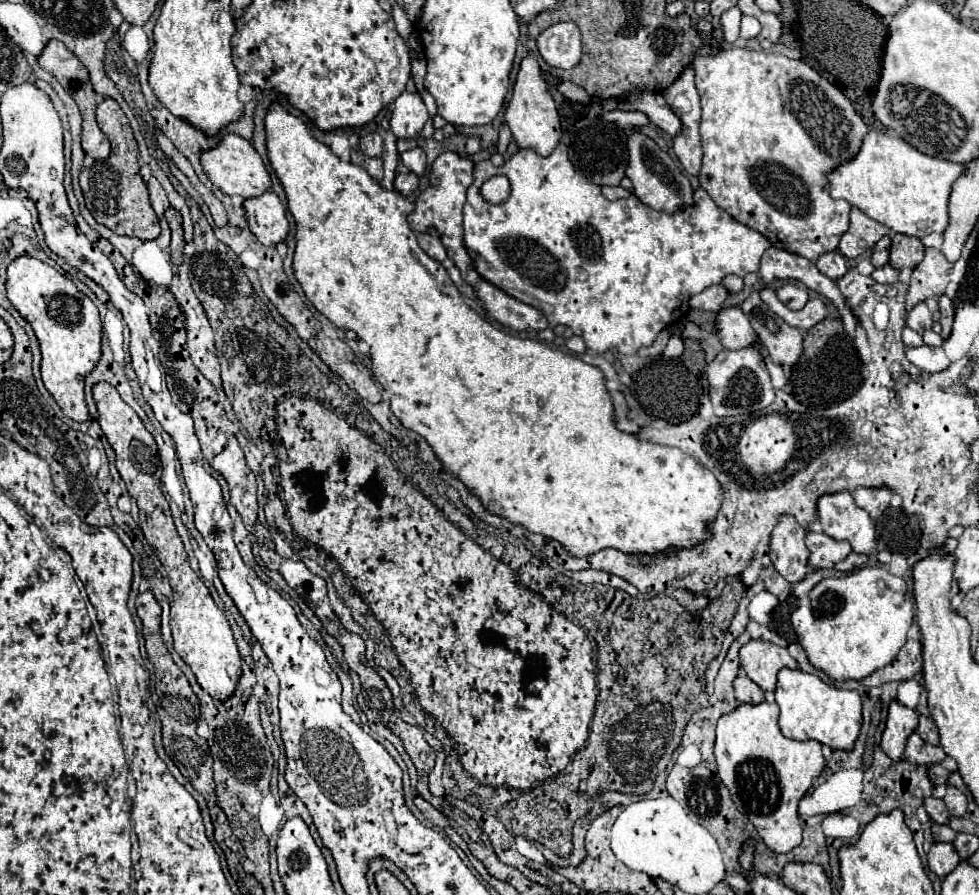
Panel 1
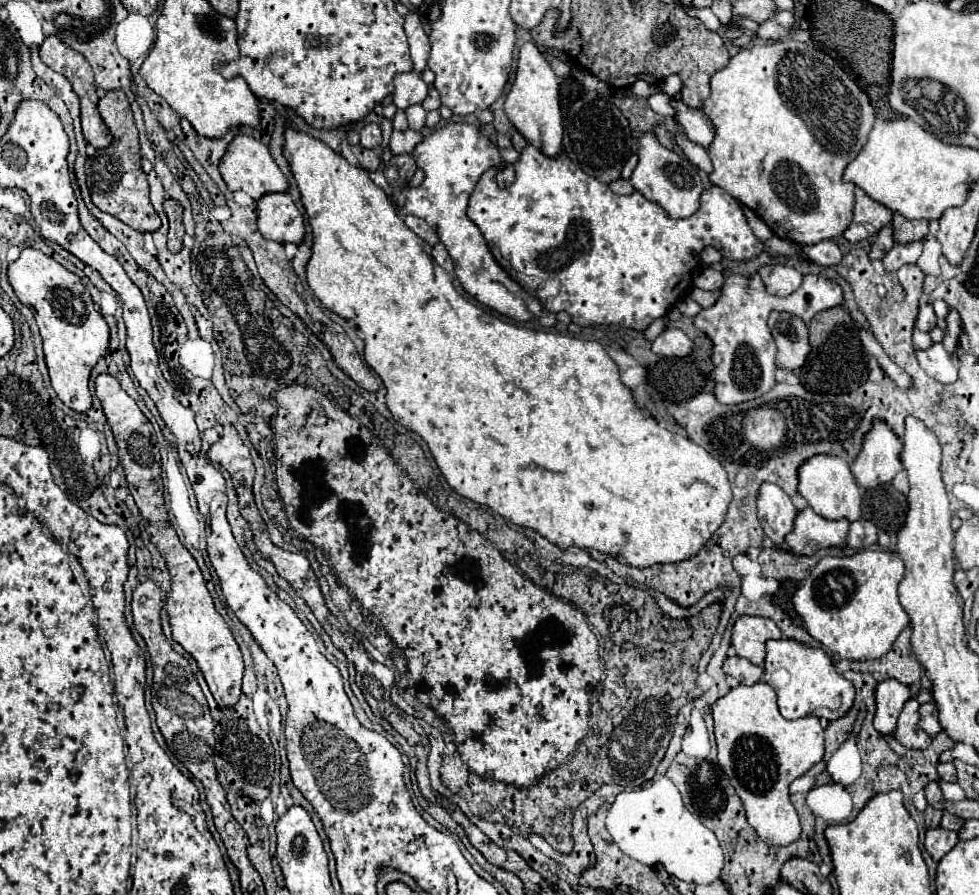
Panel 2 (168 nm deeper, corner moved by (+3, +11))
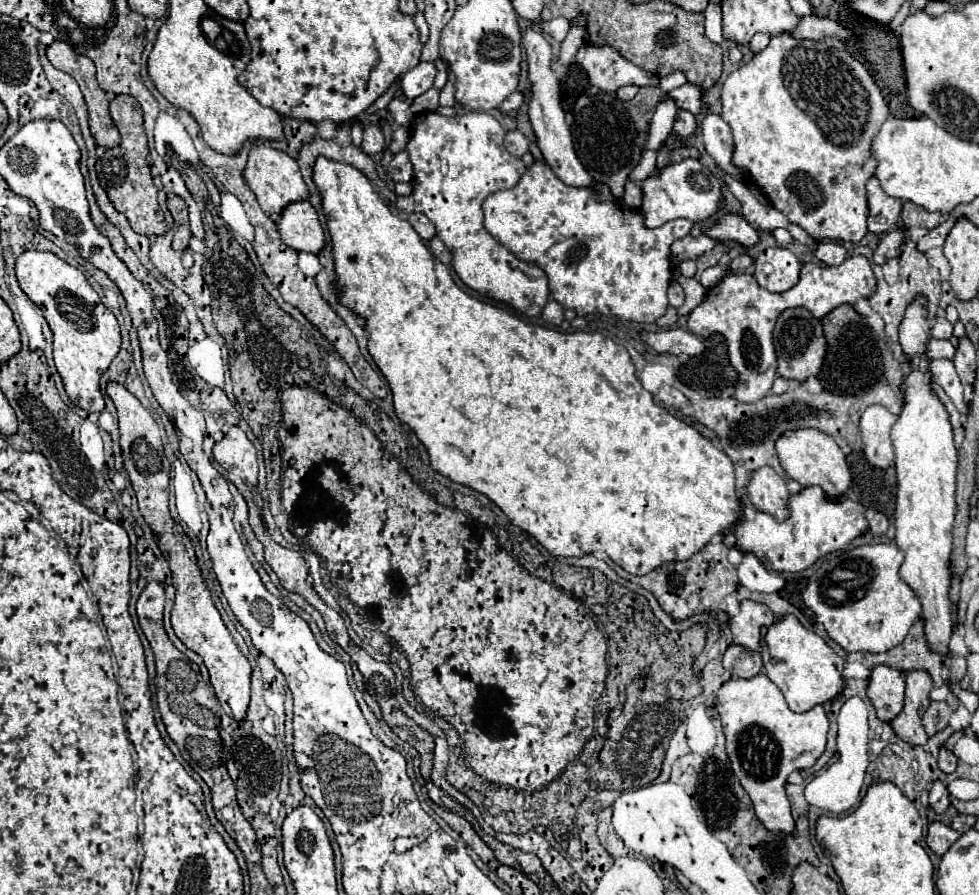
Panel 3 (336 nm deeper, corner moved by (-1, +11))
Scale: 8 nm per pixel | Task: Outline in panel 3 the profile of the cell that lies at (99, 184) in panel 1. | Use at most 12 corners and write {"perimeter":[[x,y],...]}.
{"perimeter":[[110,100],[122,144],[98,182],[136,234],[168,232],[146,160],[140,104]]}

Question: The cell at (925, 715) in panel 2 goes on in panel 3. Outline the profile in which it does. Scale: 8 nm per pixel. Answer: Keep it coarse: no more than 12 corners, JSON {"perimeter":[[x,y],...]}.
{"perimeter":[[930,702],[924,714],[928,736],[944,730],[952,716],[946,702]]}

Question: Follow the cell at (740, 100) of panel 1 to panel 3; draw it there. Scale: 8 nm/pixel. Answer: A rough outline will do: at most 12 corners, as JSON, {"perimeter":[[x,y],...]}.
{"perimeter":[[778,34],[722,86],[732,164],[816,242],[866,230],[888,106]]}

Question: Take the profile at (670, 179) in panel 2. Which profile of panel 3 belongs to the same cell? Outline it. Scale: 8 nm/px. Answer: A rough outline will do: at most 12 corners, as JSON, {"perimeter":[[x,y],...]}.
{"perimeter":[[696,158],[640,182],[644,224],[704,222],[720,180]]}

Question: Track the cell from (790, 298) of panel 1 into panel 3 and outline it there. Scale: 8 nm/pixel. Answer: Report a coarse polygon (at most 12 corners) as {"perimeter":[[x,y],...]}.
{"perimeter":[[786,248],[756,260],[756,280],[768,292],[786,292],[802,264]]}

